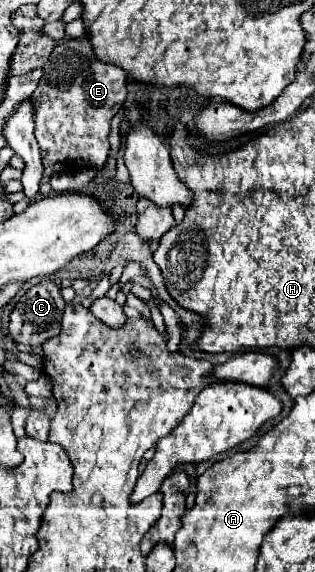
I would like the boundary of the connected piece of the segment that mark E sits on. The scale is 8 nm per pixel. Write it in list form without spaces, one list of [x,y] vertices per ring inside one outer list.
[[[86,35],[80,39],[66,39],[58,43],[50,53],[48,63],[44,65],[44,75],[32,99],[36,105],[34,133],[42,151],[44,175],[52,177],[58,173],[78,173],[82,169],[102,169],[110,151],[110,119],[118,113],[126,99],[126,71],[122,71],[122,67],[114,67],[112,63],[98,63],[90,51],[90,39],[86,39]]]

